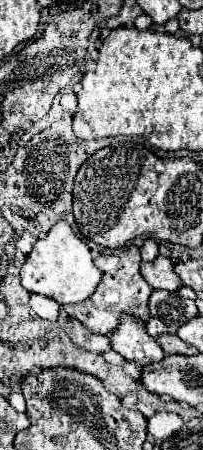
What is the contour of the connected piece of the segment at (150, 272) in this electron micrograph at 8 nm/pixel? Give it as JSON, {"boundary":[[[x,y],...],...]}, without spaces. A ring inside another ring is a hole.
{"boundary":[[[160,255],[152,263],[142,261],[140,271],[142,271],[142,277],[146,279],[146,283],[152,285],[154,289],[166,289],[166,291],[176,293],[182,287],[182,281],[174,271],[174,261],[170,261],[168,257]]]}

